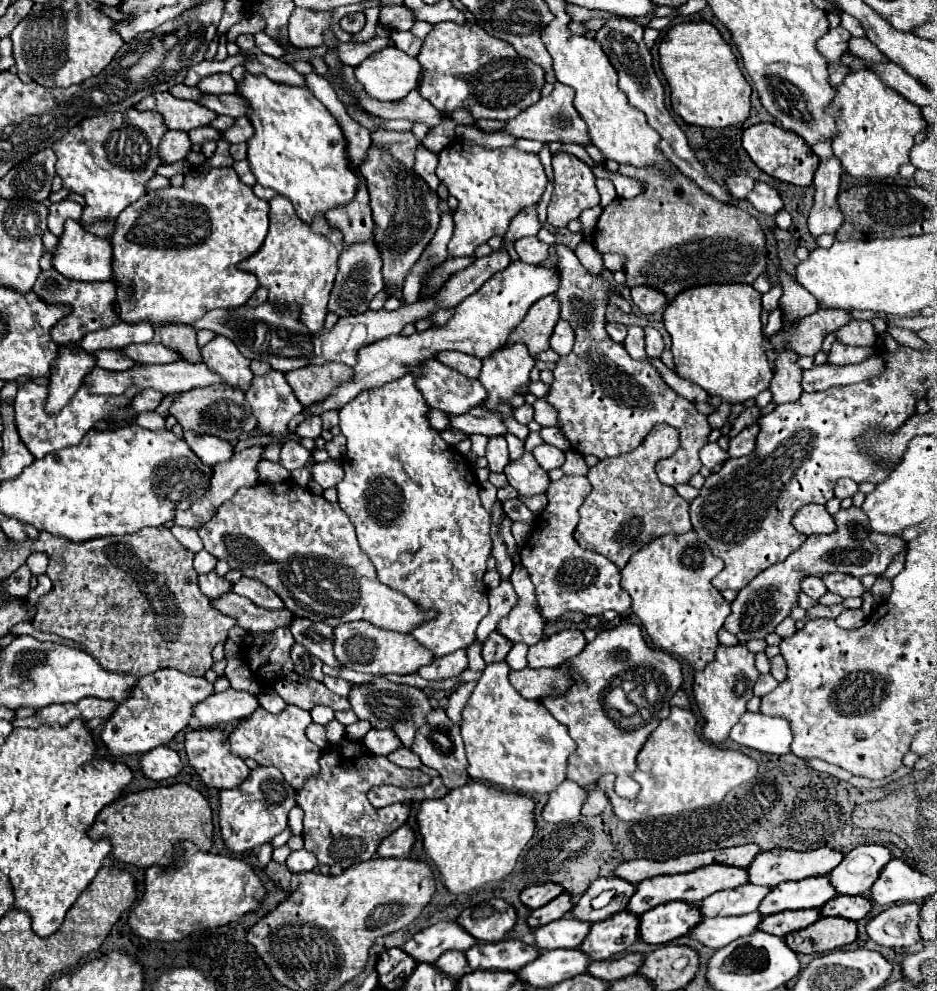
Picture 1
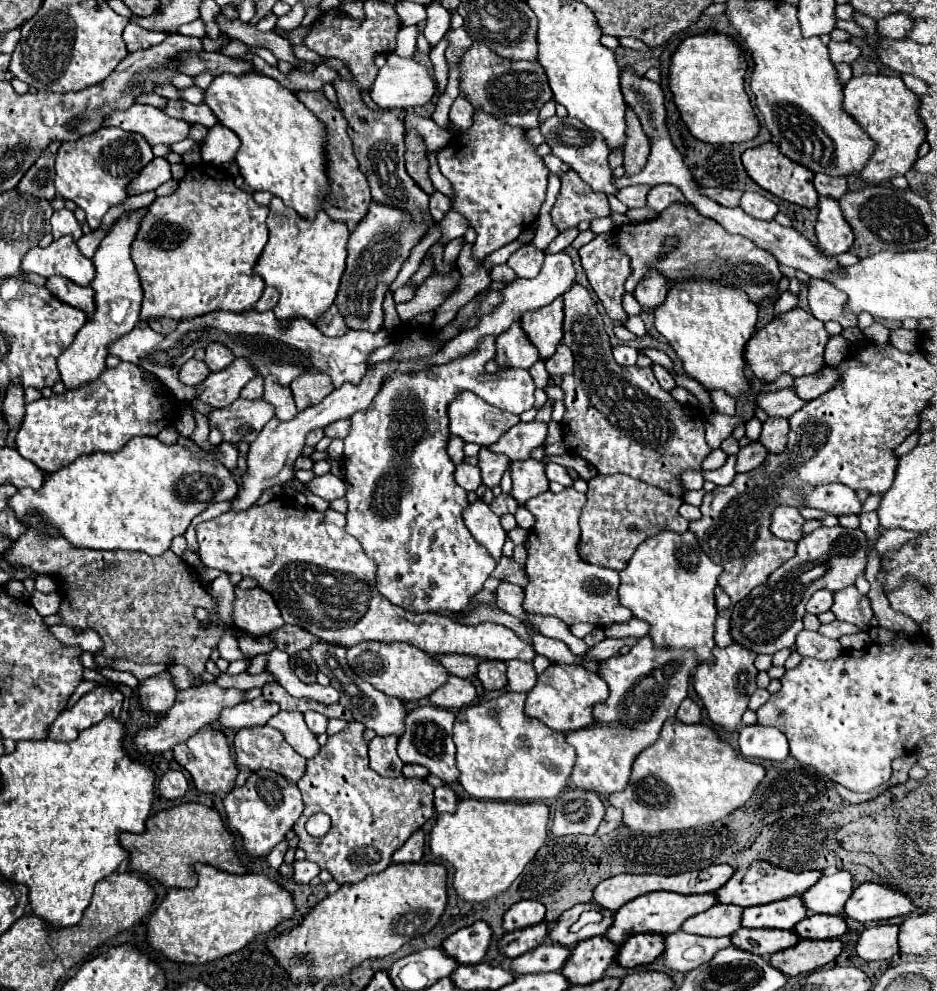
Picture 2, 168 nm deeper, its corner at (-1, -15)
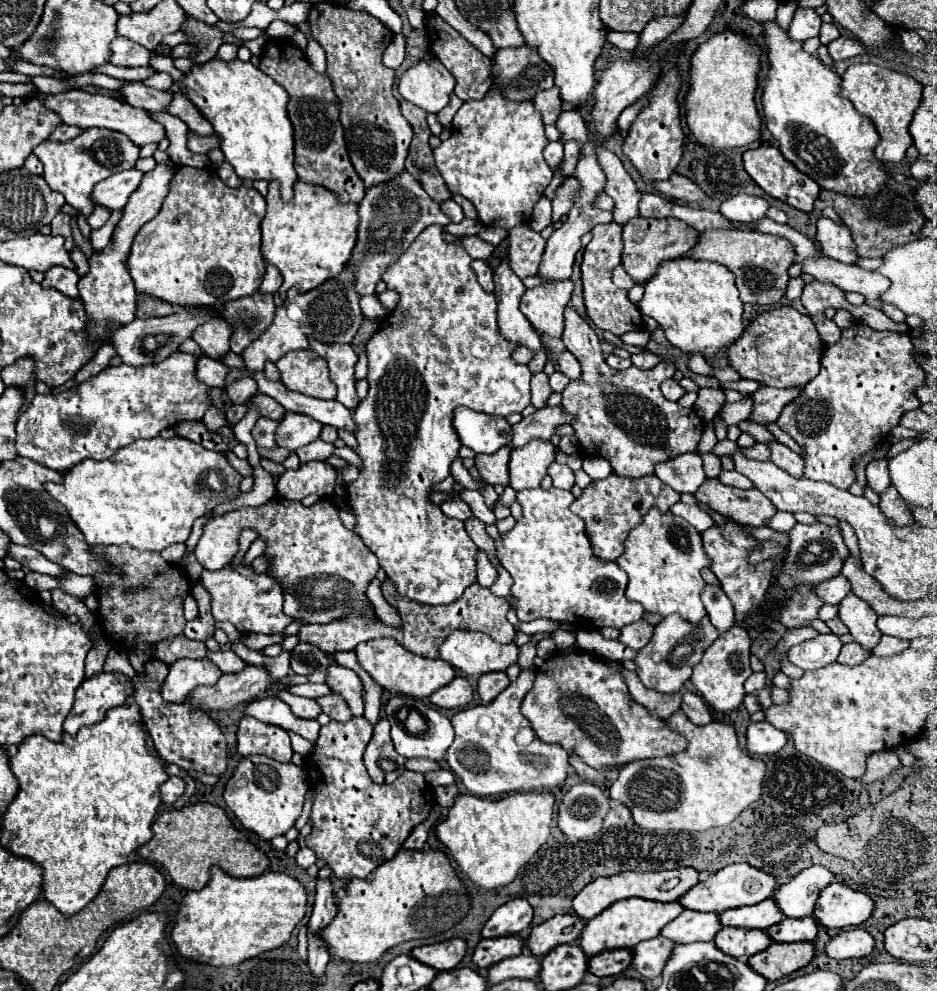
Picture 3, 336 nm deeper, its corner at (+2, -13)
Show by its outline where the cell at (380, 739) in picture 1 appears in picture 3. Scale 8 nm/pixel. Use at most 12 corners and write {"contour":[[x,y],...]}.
{"contour":[[381,719],[365,749],[375,783],[393,783],[405,771],[389,721]]}

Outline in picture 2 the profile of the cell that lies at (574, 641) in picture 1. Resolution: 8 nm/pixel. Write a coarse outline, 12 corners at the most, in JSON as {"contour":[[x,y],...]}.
{"contour":[[604,639],[594,645],[584,661],[604,661],[632,647],[636,639]]}

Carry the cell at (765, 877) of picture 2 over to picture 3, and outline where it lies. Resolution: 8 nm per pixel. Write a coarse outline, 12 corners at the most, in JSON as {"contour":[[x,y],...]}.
{"contour":[[747,863],[699,881],[679,905],[727,911],[765,901],[775,877]]}

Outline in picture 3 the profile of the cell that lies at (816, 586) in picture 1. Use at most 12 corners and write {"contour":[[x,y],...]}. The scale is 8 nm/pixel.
{"contour":[[843,573],[817,585],[817,595],[837,605],[849,593],[851,583]]}

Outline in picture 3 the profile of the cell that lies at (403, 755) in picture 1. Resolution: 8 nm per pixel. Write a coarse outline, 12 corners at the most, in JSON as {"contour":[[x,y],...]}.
{"contour":[[427,757],[407,759],[405,767],[409,771],[435,771],[439,769],[437,761]]}

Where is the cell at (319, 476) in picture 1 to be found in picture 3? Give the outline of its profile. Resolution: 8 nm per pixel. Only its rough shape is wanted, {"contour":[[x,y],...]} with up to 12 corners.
{"contour":[[301,463],[277,481],[277,493],[301,501],[331,497],[337,471]]}

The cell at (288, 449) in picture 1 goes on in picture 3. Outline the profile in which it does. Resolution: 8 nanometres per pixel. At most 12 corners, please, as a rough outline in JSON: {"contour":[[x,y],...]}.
{"contour":[[321,439],[297,449],[301,463],[325,461],[333,455],[333,443]]}

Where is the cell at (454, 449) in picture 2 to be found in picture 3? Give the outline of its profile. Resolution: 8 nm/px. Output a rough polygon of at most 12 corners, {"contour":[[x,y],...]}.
{"contour":[[461,457],[453,461],[451,475],[465,489],[483,491],[477,481],[461,465]]}

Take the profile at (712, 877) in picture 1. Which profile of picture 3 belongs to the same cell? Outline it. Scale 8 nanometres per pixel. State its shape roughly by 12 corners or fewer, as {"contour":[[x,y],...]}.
{"contour":[[617,901],[585,923],[587,957],[655,937],[683,907]]}

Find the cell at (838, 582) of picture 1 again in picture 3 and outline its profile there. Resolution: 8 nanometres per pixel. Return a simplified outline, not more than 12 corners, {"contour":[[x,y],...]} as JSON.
{"contour":[[857,595],[839,603],[839,617],[865,651],[881,639],[875,611]]}

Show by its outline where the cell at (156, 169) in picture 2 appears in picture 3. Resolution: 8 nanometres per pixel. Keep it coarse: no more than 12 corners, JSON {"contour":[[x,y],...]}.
{"contour":[[115,173],[95,185],[91,199],[109,211],[123,209],[143,173]]}

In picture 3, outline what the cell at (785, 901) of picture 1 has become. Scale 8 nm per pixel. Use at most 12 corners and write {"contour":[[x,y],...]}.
{"contour":[[773,899],[719,913],[723,927],[767,929],[783,919]]}

